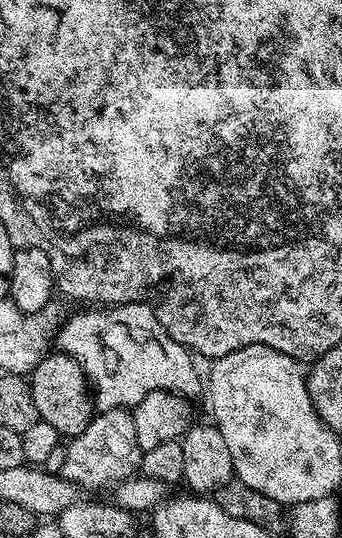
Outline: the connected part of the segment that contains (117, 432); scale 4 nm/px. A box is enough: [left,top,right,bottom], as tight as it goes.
[61,409,144,490]

